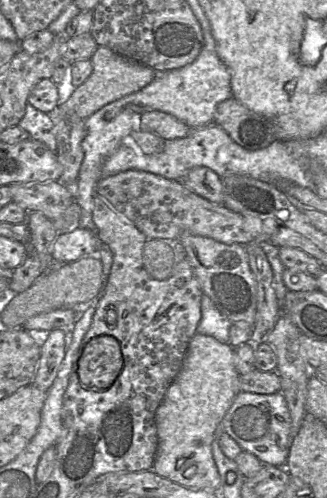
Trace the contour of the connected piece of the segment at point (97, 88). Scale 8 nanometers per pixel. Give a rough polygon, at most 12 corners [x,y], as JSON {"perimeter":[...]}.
{"perimeter":[[101,45],[57,109],[85,120],[159,74]]}

